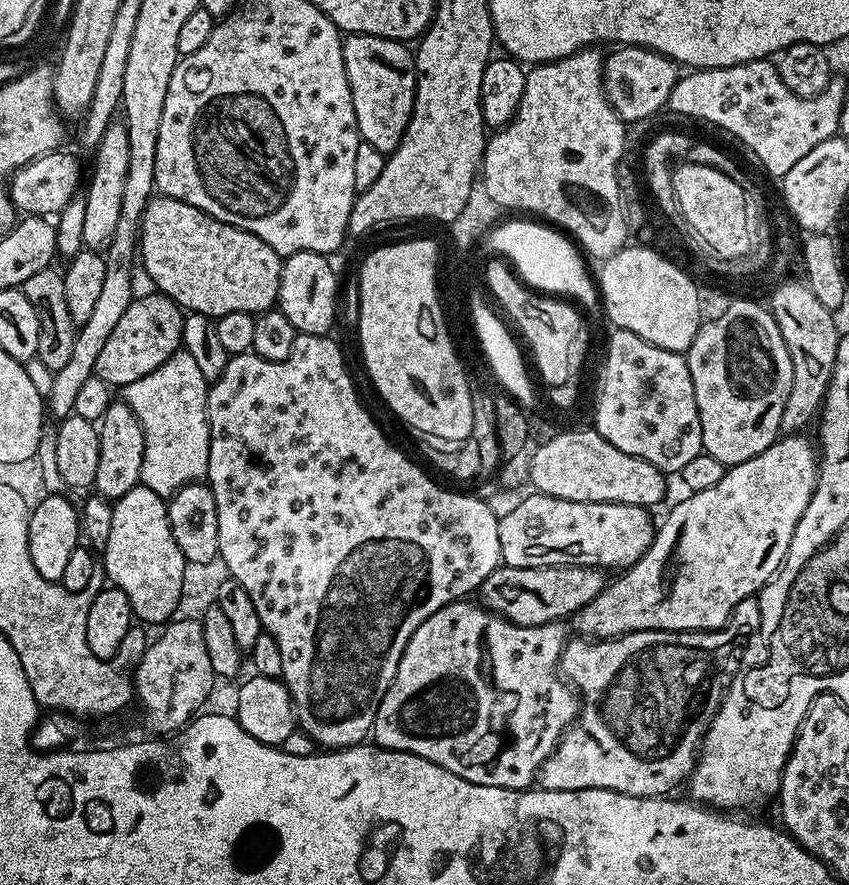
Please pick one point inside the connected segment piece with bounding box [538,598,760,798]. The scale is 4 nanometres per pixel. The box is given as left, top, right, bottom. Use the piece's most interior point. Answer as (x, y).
(648, 698)

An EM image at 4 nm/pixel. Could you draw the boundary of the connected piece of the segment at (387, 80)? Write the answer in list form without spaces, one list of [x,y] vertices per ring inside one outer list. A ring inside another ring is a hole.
[[[352,34],[344,40],[346,78],[354,98],[360,139],[374,150],[390,154],[399,146],[412,117],[416,97],[416,57],[407,43]]]

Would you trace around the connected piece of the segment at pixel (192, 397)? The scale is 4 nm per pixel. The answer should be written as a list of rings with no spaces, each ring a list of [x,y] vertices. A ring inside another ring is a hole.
[[[183,350],[176,352],[158,370],[138,378],[138,382],[123,385],[123,403],[134,410],[144,431],[144,457],[140,471],[140,483],[154,490],[154,494],[171,498],[182,486],[203,481],[208,474],[210,458],[210,430],[208,429],[208,389],[209,381],[202,378],[194,358]]]

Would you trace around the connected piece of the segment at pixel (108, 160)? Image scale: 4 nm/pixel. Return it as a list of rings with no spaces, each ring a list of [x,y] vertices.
[[[113,122],[106,129],[101,142],[94,151],[96,161],[92,164],[92,177],[87,177],[85,198],[86,214],[83,215],[82,242],[89,252],[105,253],[118,227],[122,210],[122,193],[126,187],[126,170],[130,170],[130,138],[123,123]]]

